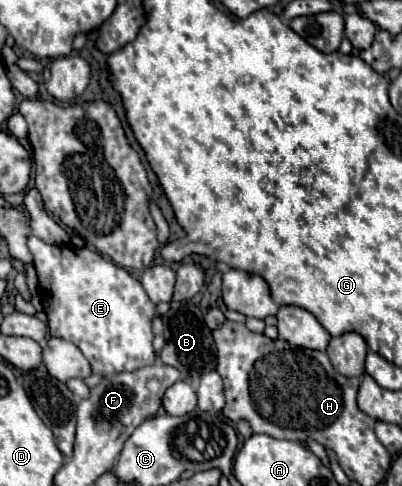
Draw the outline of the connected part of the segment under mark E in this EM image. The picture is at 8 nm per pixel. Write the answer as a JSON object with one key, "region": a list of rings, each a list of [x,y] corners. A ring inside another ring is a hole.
{"region":[[[31,236],[27,246],[33,254],[51,336],[73,342],[89,360],[91,372],[99,376],[133,372],[155,364],[151,318],[157,312],[137,278],[87,246],[51,246],[37,236]]]}

